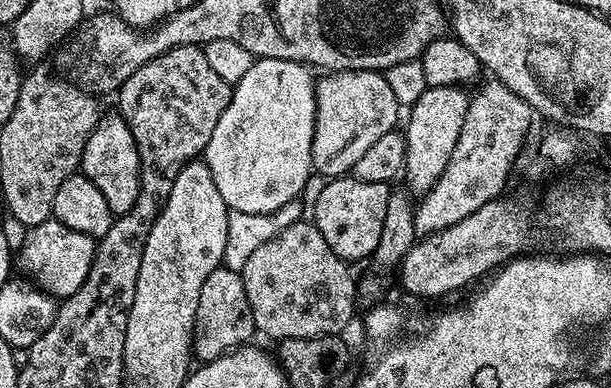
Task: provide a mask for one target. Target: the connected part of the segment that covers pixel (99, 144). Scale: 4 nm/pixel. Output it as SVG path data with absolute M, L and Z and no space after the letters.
M120 114L102 115L95 130L91 130L91 138L87 138L87 146L81 155L80 175L91 178L96 188L107 198L107 206L111 206L114 217L127 214L135 200L139 198L139 150L135 146L135 138Z

